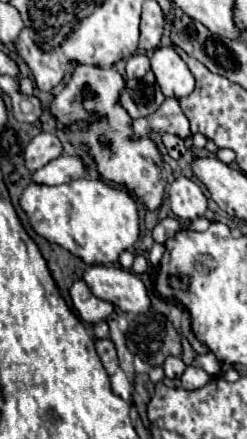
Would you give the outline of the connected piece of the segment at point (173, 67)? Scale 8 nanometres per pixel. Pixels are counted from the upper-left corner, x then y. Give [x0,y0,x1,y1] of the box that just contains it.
[151,46,195,98]

